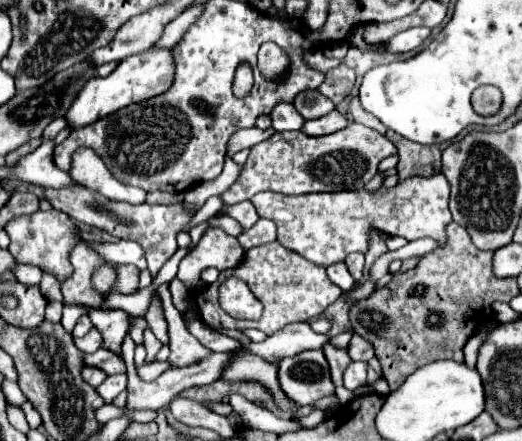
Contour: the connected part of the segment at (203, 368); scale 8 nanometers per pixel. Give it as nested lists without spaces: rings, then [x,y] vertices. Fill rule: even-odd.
[[[130,330],[126,335],[122,344],[122,357],[125,361],[126,371],[128,376],[128,408],[136,408],[136,410],[160,410],[162,406],[166,406],[168,402],[172,402],[172,398],[186,390],[186,388],[192,388],[192,386],[204,386],[204,384],[212,384],[216,382],[224,368],[228,366],[230,358],[232,358],[232,352],[224,352],[224,354],[210,354],[206,356],[204,360],[192,364],[192,366],[184,366],[184,368],[170,368],[166,370],[164,374],[160,374],[154,382],[144,382],[140,380],[140,376],[137,374],[134,366],[134,352],[136,344],[130,337]]]

